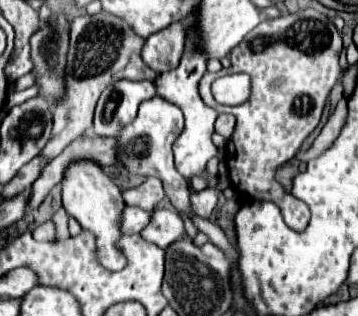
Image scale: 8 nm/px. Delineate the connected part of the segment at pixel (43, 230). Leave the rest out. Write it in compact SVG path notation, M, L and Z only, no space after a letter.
M45 221L41 223L39 227L33 229L33 237L37 241L53 241L55 239L55 225L51 221Z

